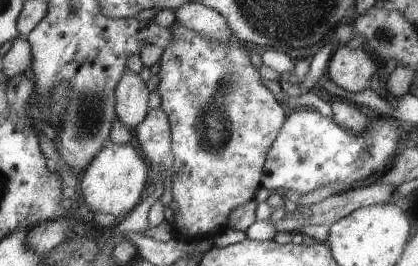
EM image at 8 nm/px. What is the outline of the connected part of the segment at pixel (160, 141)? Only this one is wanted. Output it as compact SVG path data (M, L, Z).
M177 20L169 30L174 33L174 41L164 48L159 61L161 79L156 91L161 96L161 107L153 107L135 133L151 165L153 183L170 189L179 207L171 225L173 237L186 243L198 243L217 236L236 207L255 199L256 191L263 185L268 152L286 123L286 109L262 83L258 68L250 61L251 53L245 51L234 36L232 45L226 47L220 41L212 41L194 29L184 27Z

